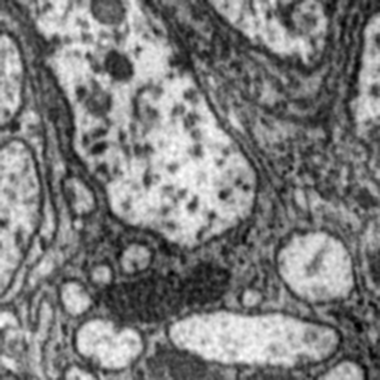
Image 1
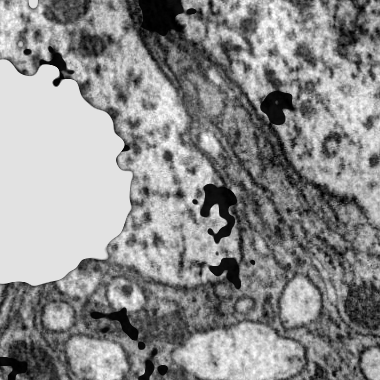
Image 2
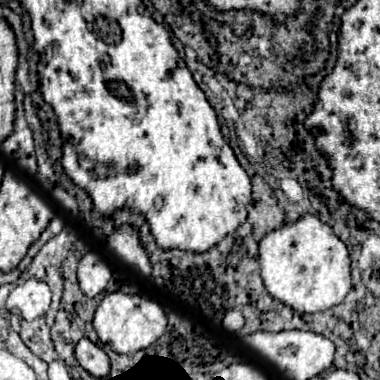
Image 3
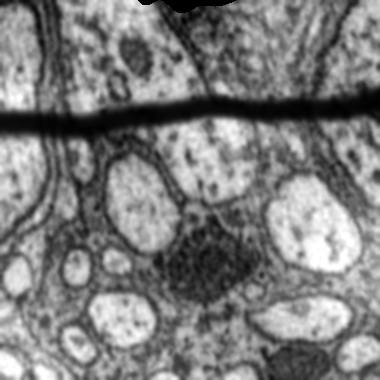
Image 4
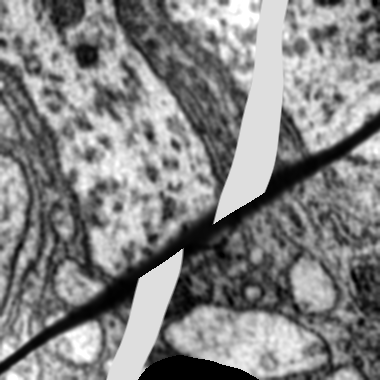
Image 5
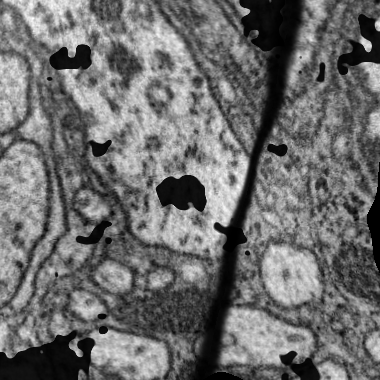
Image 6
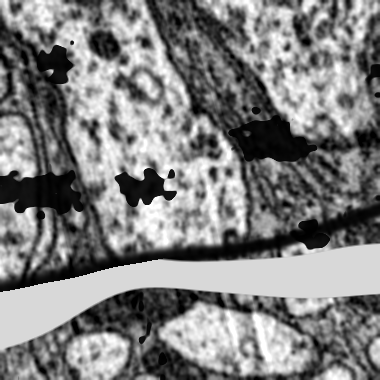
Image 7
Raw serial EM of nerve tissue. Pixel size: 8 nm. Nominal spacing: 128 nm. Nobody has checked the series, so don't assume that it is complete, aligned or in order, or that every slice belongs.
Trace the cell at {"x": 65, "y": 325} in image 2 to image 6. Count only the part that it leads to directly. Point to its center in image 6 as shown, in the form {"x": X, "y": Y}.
{"x": 85, "y": 305}

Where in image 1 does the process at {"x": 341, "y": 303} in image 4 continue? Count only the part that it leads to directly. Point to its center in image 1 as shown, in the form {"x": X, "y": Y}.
{"x": 220, "y": 337}

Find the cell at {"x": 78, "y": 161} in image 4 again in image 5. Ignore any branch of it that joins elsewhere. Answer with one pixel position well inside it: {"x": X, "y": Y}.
{"x": 63, "y": 221}

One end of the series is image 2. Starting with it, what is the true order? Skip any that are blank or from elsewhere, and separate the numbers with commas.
2, 5, 7, 6, 1, 3, 4

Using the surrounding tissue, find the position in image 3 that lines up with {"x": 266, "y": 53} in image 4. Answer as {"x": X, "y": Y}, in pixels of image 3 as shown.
{"x": 258, "y": 32}

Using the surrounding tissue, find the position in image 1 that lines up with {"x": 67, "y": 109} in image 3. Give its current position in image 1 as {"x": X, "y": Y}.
{"x": 79, "y": 95}

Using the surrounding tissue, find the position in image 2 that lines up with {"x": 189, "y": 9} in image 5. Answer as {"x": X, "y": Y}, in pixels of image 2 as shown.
{"x": 202, "y": 4}

